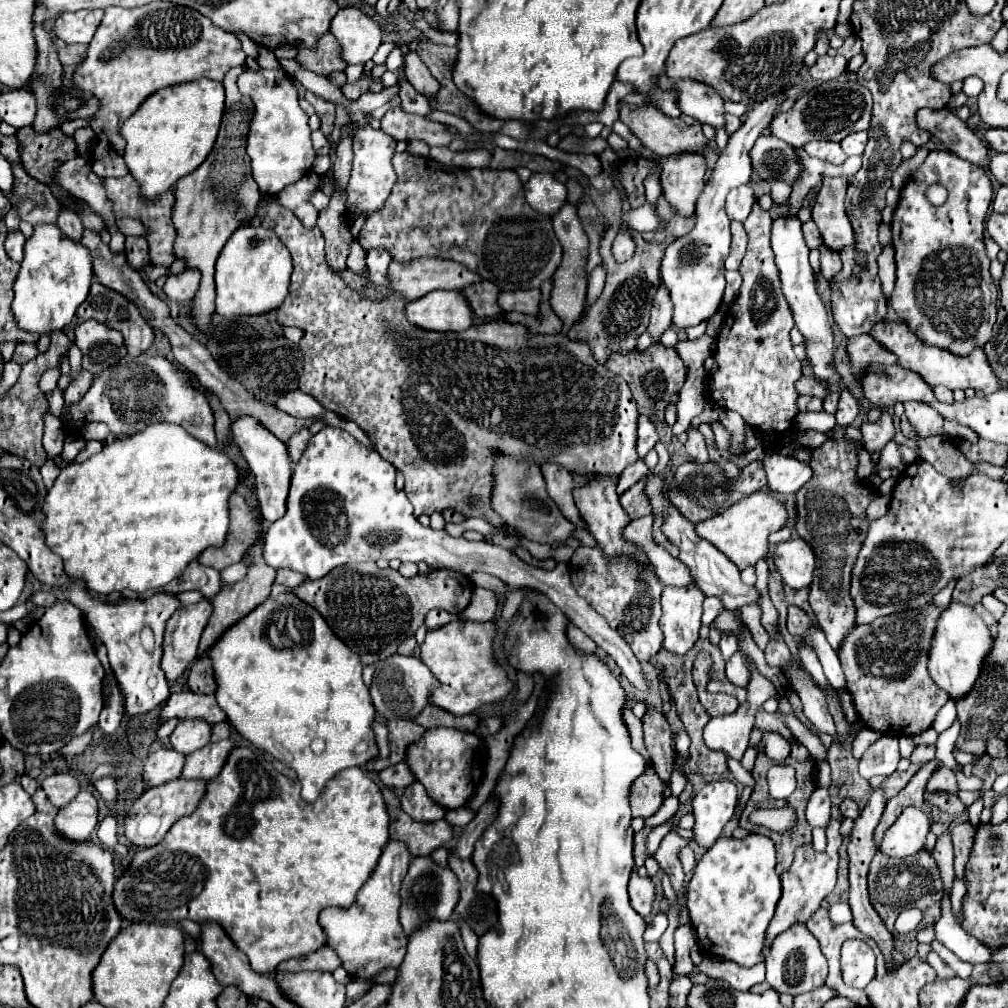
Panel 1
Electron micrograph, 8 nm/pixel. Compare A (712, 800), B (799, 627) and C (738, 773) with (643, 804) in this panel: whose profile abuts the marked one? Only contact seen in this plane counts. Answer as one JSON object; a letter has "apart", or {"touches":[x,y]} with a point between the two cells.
{"A":"apart","B":"apart","C":"apart"}

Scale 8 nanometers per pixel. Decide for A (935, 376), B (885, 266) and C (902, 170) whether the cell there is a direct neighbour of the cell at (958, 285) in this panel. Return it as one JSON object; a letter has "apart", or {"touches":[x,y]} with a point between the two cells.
{"A":{"touches":[938,345]},"B":{"touches":[894,273]},"C":{"touches":[914,170]}}

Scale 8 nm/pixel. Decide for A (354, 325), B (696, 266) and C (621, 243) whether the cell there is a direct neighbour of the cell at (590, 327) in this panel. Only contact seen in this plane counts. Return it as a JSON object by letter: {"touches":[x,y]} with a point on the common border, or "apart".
{"A":{"touches":[588,347]},"B":{"touches":[665,251]},"C":{"touches":[626,260]}}

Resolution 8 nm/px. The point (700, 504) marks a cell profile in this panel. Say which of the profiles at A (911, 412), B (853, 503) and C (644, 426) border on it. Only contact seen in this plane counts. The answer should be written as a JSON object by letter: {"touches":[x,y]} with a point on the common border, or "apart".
{"A":"apart","B":"apart","C":"apart"}

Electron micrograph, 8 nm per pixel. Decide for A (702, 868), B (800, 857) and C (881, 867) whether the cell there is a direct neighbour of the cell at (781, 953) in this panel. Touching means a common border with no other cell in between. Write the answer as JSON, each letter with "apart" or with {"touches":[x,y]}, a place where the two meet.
{"A":{"touches":[766,954]},"B":{"touches":[785,930]},"C":"apart"}

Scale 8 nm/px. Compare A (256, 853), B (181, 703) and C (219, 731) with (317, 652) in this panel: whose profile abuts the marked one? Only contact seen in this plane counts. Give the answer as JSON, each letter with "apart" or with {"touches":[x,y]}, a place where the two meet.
{"A":{"touches":[325,785]},"B":{"touches":[220,706]},"C":{"touches":[230,724]}}

